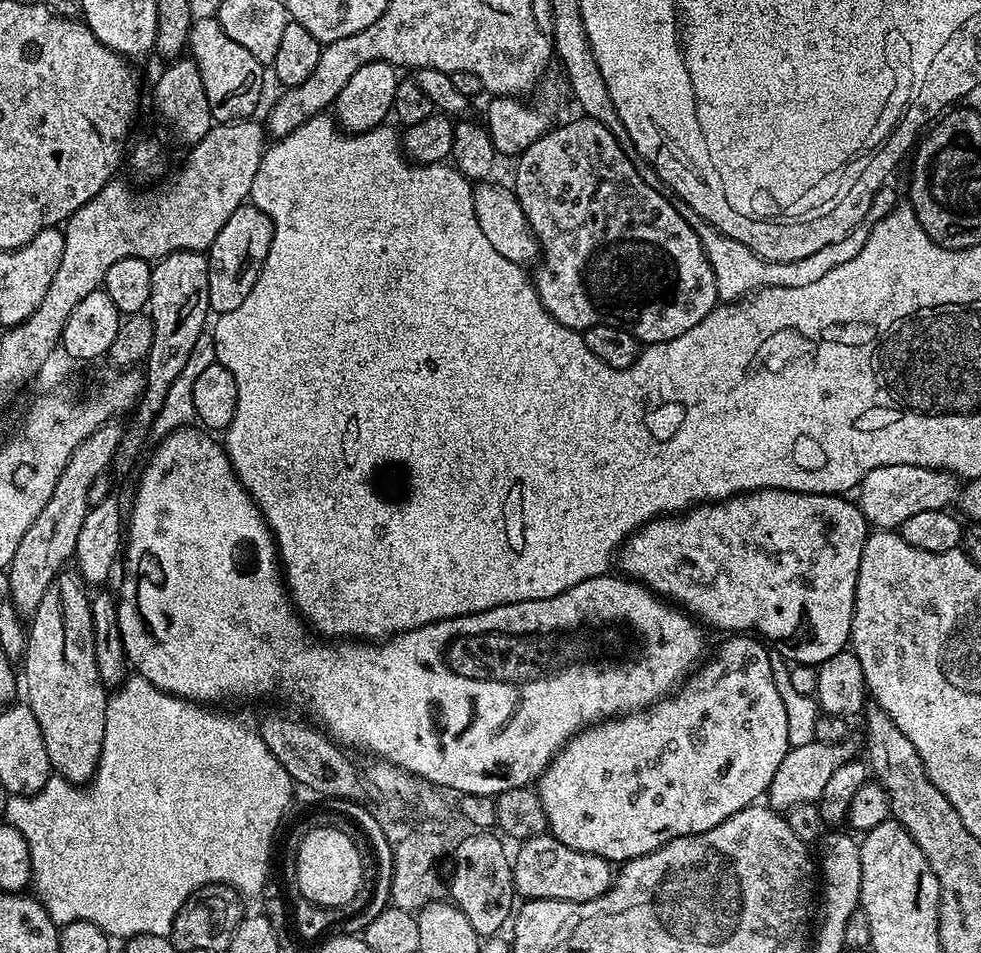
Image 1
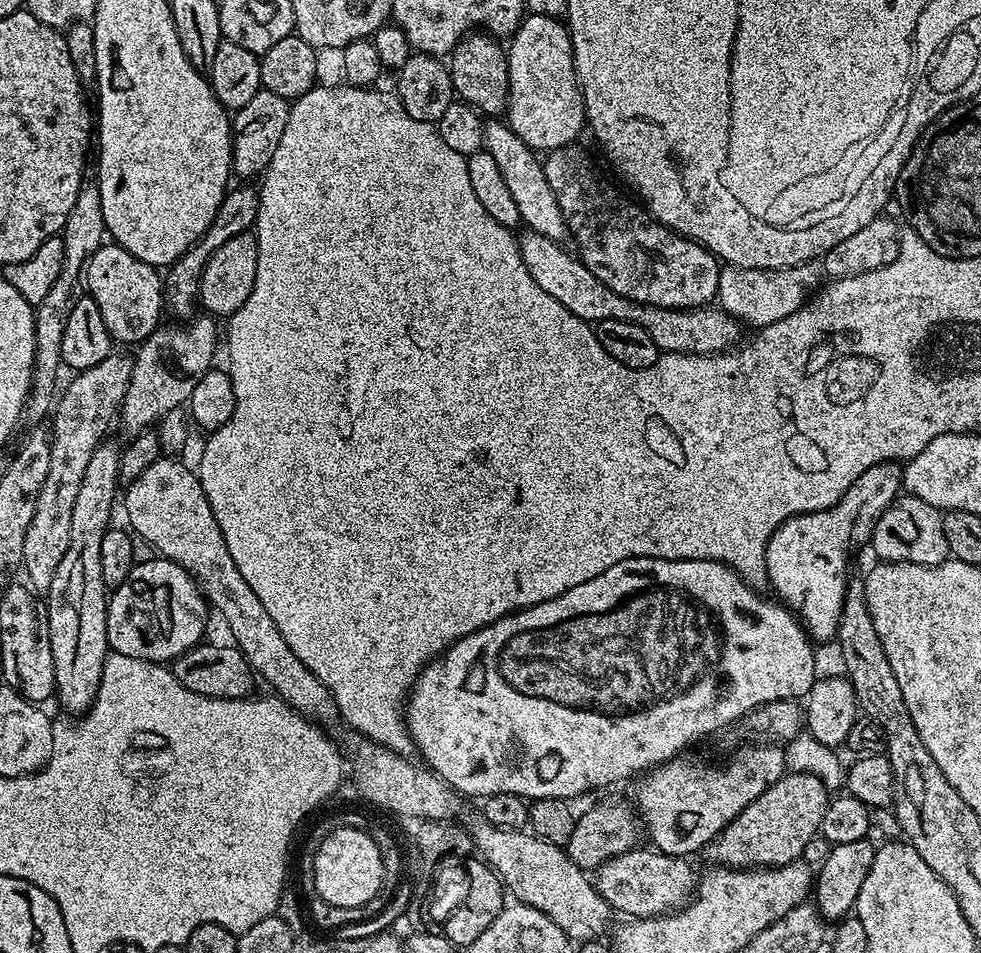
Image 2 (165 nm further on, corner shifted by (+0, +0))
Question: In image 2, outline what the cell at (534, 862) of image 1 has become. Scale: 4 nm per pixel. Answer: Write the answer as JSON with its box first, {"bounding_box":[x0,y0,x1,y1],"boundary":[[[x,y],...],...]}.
{"bounding_box":[594,846,696,919],"boundary":[[[637,846],[606,861],[595,873],[594,883],[613,913],[625,912],[625,917],[641,919],[667,915],[683,907],[693,895],[696,873],[688,863],[685,857],[670,856],[650,846]]]}

